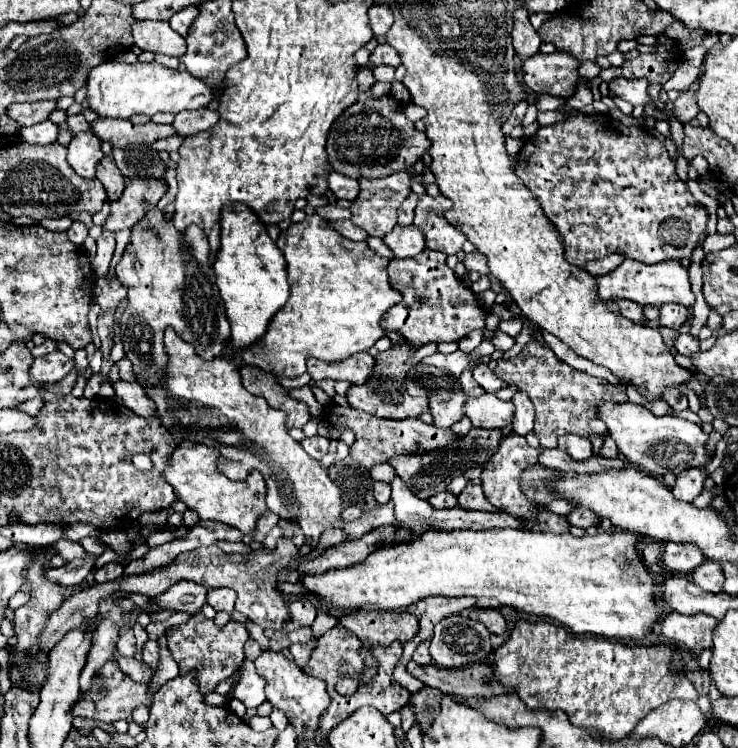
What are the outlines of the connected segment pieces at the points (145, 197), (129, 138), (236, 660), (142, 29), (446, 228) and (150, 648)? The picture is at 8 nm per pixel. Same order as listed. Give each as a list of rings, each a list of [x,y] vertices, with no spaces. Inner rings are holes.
[[[129,178],[123,196],[111,202],[111,214],[105,220],[105,228],[111,232],[131,228],[145,214],[143,202],[157,204],[167,192],[167,182],[163,178]]]
[[[95,120],[91,122],[91,132],[101,140],[109,142],[113,148],[125,150],[131,144],[153,144],[159,138],[169,138],[175,134],[173,126],[163,126],[163,124],[153,124],[147,122],[143,126],[135,126],[131,122],[123,120]]]
[[[201,612],[193,614],[189,622],[171,626],[167,630],[167,646],[171,650],[173,660],[179,664],[179,674],[195,674],[195,684],[199,686],[201,694],[209,694],[221,680],[227,680],[245,658],[243,646],[249,640],[249,632],[243,624],[227,622],[225,626],[217,626],[213,620],[207,620]],[[207,628],[207,632],[205,632]]]
[[[137,20],[133,26],[135,44],[141,50],[149,50],[153,54],[167,54],[167,56],[181,56],[187,46],[185,38],[171,30],[169,22],[155,22],[155,20]]]
[[[423,194],[419,198],[417,208],[415,208],[415,222],[413,222],[423,232],[425,242],[427,242],[427,248],[439,250],[439,252],[445,252],[445,254],[457,254],[461,250],[463,242],[465,242],[465,234],[459,232],[455,226],[451,226],[447,222],[447,218],[445,218],[445,210],[449,210],[451,204],[453,202],[449,198],[445,198],[445,196],[441,196],[441,194],[437,198],[433,198],[429,194]]]
[[[149,640],[143,648],[143,662],[155,672],[159,668],[159,644],[155,640]]]

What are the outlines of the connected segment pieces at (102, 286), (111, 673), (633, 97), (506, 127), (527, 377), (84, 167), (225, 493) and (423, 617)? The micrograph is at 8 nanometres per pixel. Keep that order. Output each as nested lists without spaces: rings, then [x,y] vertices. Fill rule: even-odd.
[[[97,278],[95,282],[95,302],[101,306],[101,310],[107,310],[107,308],[117,308],[119,300],[125,298],[127,290],[123,290],[123,286],[115,280],[107,280],[107,278]]]
[[[117,662],[106,663],[101,674],[105,684],[105,694],[93,693],[91,688],[83,692],[82,701],[81,692],[79,692],[79,700],[71,708],[71,716],[83,716],[83,718],[111,724],[115,720],[129,718],[133,708],[139,704],[149,706],[147,684],[133,682],[129,676],[125,676],[119,670]]]
[[[619,76],[619,78],[613,78],[609,82],[609,90],[615,96],[631,102],[633,106],[637,106],[637,104],[647,106],[651,102],[649,96],[647,96],[647,86],[649,86],[649,82],[645,78],[633,78],[633,80],[629,80],[629,78]]]
[[[517,102],[515,106],[513,106],[513,110],[511,110],[511,116],[503,122],[503,132],[505,134],[509,134],[515,126],[519,126],[521,122],[523,122],[523,118],[525,118],[525,110],[527,110],[527,102]]]
[[[529,342],[514,358],[499,359],[495,373],[507,384],[515,384],[519,392],[529,394],[535,406],[535,436],[539,438],[541,448],[555,448],[557,438],[565,432],[573,432],[581,438],[591,438],[591,434],[607,434],[605,424],[595,414],[595,402],[627,400],[627,394],[619,386],[613,386],[603,378],[587,378],[587,374],[561,362],[547,346],[539,346],[535,342]]]
[[[79,132],[69,144],[69,164],[83,178],[95,178],[95,166],[103,158],[101,142],[91,132]]]
[[[191,440],[179,442],[179,446],[173,450],[163,478],[175,488],[177,498],[185,502],[187,508],[195,510],[201,520],[219,520],[239,528],[243,534],[251,534],[257,518],[267,510],[265,480],[259,472],[251,472],[243,482],[229,480],[215,468],[215,450]]]
[[[425,598],[423,602],[417,602],[415,612],[419,616],[419,632],[415,634],[415,638],[405,642],[401,658],[407,658],[407,662],[409,662],[417,644],[425,638],[431,638],[433,626],[439,620],[459,614],[461,610],[467,610],[473,606],[475,606],[475,598]]]

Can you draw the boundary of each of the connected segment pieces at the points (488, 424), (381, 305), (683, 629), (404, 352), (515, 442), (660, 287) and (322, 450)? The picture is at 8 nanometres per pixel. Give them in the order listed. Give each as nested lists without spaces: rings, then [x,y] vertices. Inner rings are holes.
[[[495,394],[469,398],[463,404],[463,414],[477,428],[505,428],[513,418],[513,402],[503,402]]]
[[[319,214],[291,224],[277,238],[285,254],[291,296],[287,304],[271,318],[267,332],[251,346],[237,350],[227,344],[229,360],[259,366],[277,378],[297,378],[307,370],[307,358],[345,360],[357,352],[369,350],[385,330],[379,326],[381,316],[401,302],[387,278],[387,258],[373,252],[365,242],[353,242],[341,236]]]
[[[669,612],[661,620],[661,634],[667,640],[679,640],[679,644],[693,656],[711,648],[711,634],[717,620],[707,614],[679,614]]]
[[[409,344],[391,346],[389,350],[385,350],[377,356],[375,374],[371,374],[371,378],[363,386],[351,386],[351,390],[347,392],[347,402],[353,408],[359,408],[367,414],[375,414],[381,418],[395,418],[395,420],[405,420],[411,416],[417,418],[421,412],[427,412],[427,398],[411,398],[405,392],[405,378],[407,378],[407,372],[415,366],[415,362],[419,362],[421,358],[431,356],[435,352],[437,352],[435,344],[423,344],[415,350]]]
[[[517,434],[505,436],[503,442],[501,442],[499,452],[491,458],[491,462],[487,462],[487,466],[485,466],[483,472],[481,472],[483,492],[485,492],[487,500],[489,500],[497,510],[505,510],[505,512],[511,512],[511,514],[515,514],[515,516],[527,518],[527,520],[531,522],[531,528],[529,528],[529,530],[543,530],[543,532],[563,534],[563,532],[569,530],[567,520],[565,520],[563,516],[557,516],[557,514],[551,514],[551,512],[537,512],[537,510],[535,510],[535,504],[529,502],[529,500],[523,496],[521,488],[519,488],[519,472],[525,470],[527,466],[537,464],[539,452],[541,452],[541,450],[531,448],[523,436],[517,436]]]
[[[623,260],[623,264],[617,266],[615,270],[607,272],[603,276],[595,276],[595,282],[597,282],[597,296],[605,302],[631,300],[641,306],[645,306],[645,304],[661,306],[667,302],[691,306],[695,302],[695,296],[691,292],[691,284],[689,284],[689,274],[679,262],[659,262],[655,266],[647,266],[643,262]]]
[[[311,436],[311,438],[301,440],[301,446],[303,446],[303,450],[305,450],[311,458],[321,460],[321,458],[327,454],[329,438],[323,438],[323,436]]]

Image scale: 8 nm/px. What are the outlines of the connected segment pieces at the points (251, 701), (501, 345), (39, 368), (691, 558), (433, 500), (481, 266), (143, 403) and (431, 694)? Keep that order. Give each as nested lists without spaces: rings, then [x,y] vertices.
[[[247,660],[243,668],[243,676],[233,688],[233,696],[241,700],[247,708],[257,708],[265,702],[265,680],[255,672],[253,662]]]
[[[495,332],[493,338],[491,338],[491,342],[493,342],[495,350],[501,350],[501,352],[507,352],[507,350],[511,350],[515,346],[515,338],[507,336],[505,332]]]
[[[53,352],[49,356],[35,358],[29,368],[29,376],[31,376],[31,380],[35,380],[39,384],[53,384],[53,382],[61,380],[71,368],[73,368],[71,358],[67,358],[63,352]]]
[[[665,542],[665,566],[675,572],[691,572],[695,566],[707,560],[699,546],[683,542]]]
[[[445,490],[445,492],[439,492],[439,494],[431,496],[427,502],[435,508],[455,508],[457,506],[457,496],[453,492]]]
[[[469,252],[465,258],[465,268],[467,270],[477,270],[479,274],[489,274],[487,270],[487,258],[481,252]]]
[[[113,382],[115,388],[115,402],[119,402],[121,406],[127,406],[129,410],[133,410],[139,416],[153,416],[151,410],[151,402],[147,402],[147,396],[143,394],[143,388],[137,382]]]
[[[423,686],[417,694],[413,694],[411,700],[415,704],[415,716],[417,716],[417,724],[421,732],[427,732],[437,712],[441,710],[441,698],[443,698],[443,692],[431,686]]]

